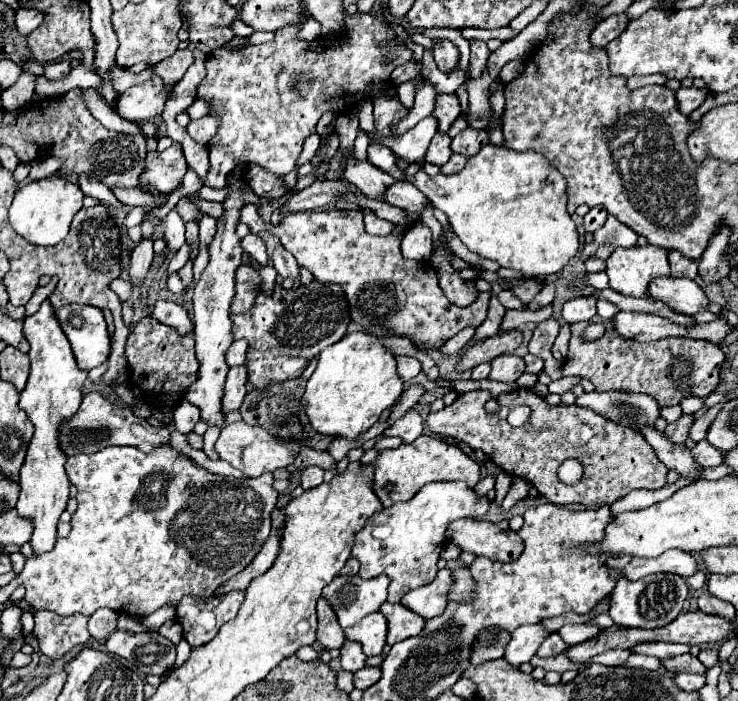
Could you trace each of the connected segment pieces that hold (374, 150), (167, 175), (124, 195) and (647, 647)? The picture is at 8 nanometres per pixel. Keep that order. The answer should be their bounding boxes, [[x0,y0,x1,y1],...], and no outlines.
[[367,144,405,180],[139,142,187,192],[113,188,171,208],[631,642,689,660]]

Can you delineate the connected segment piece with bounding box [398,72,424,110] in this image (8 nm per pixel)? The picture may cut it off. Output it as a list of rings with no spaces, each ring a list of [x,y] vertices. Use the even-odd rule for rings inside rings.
[[[421,72],[410,81],[402,83],[398,86],[398,95],[401,103],[407,108],[411,109],[414,105],[414,97],[415,97],[415,84],[417,80],[423,79],[424,76]]]

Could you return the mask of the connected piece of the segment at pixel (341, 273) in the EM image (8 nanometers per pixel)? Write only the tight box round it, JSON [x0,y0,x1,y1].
[239,204,491,348]

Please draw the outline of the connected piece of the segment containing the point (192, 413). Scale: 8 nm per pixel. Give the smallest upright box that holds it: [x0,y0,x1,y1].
[173,398,199,434]

